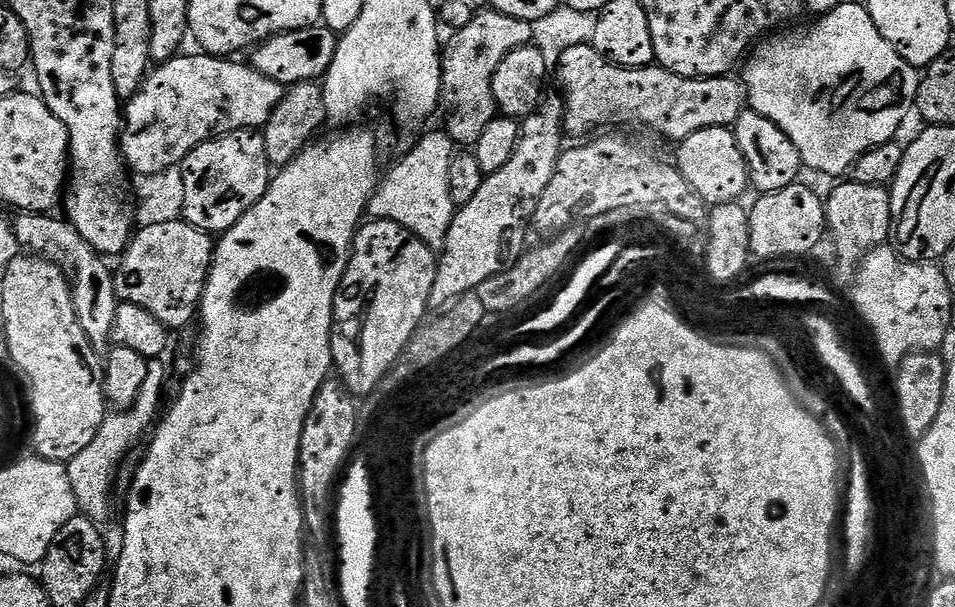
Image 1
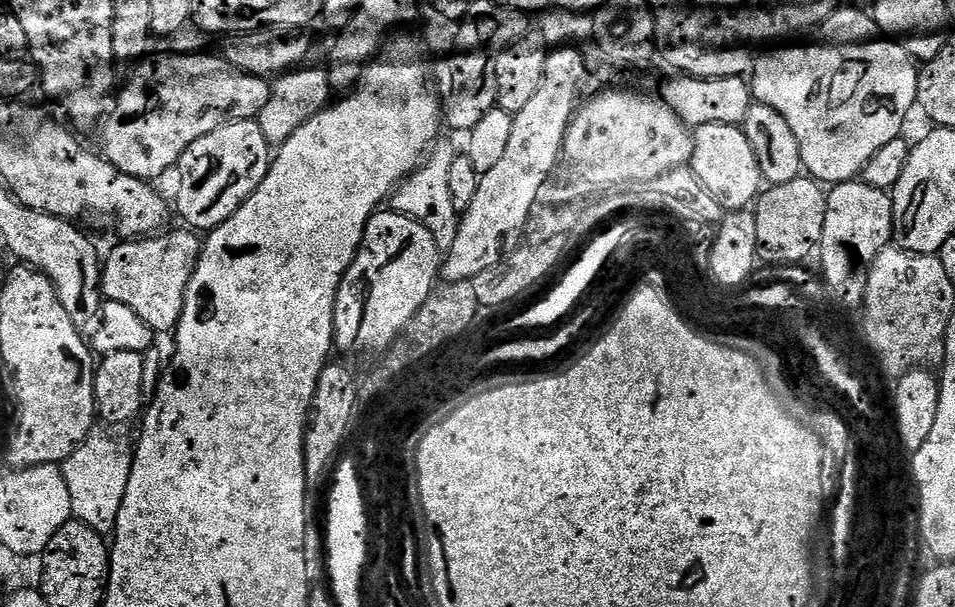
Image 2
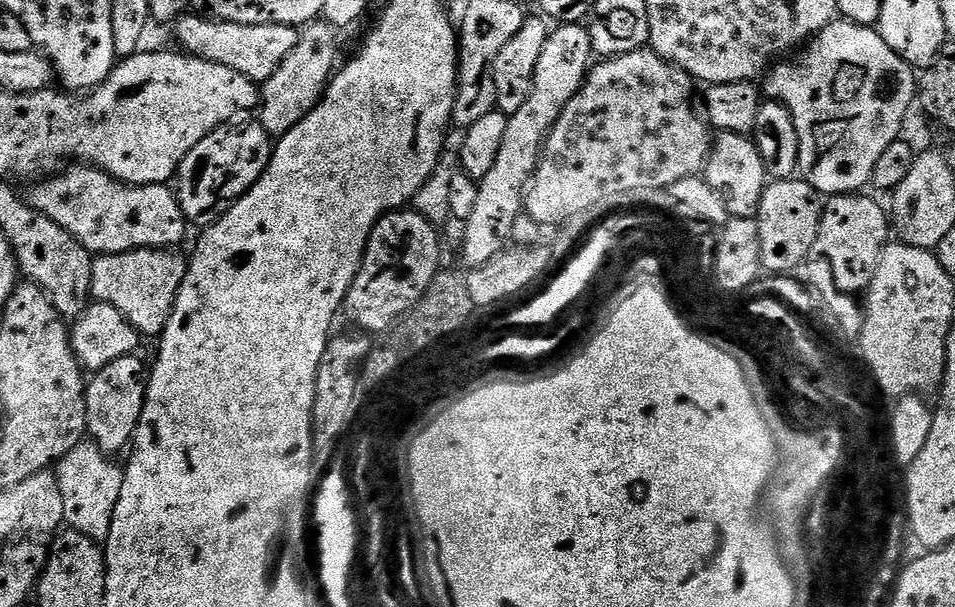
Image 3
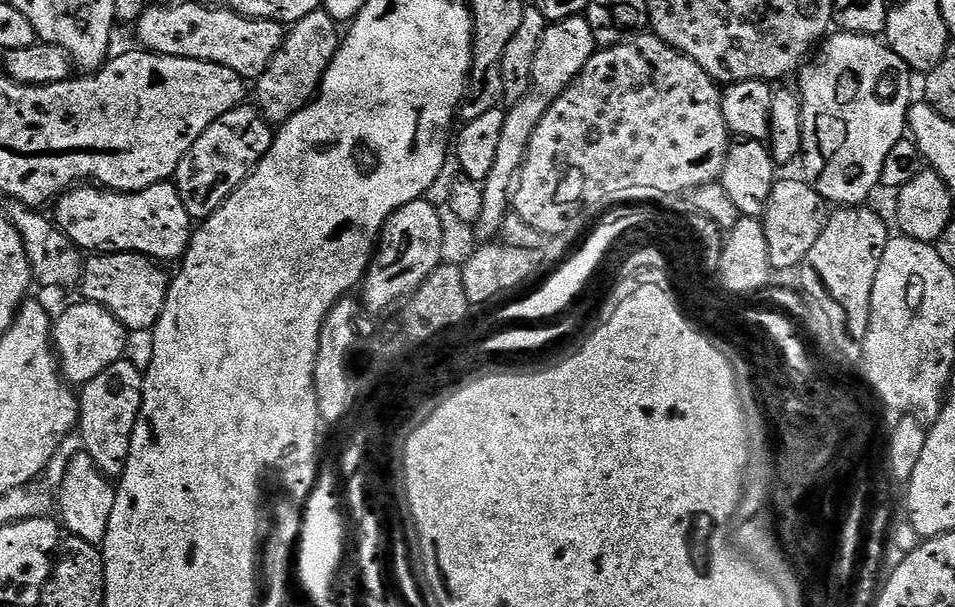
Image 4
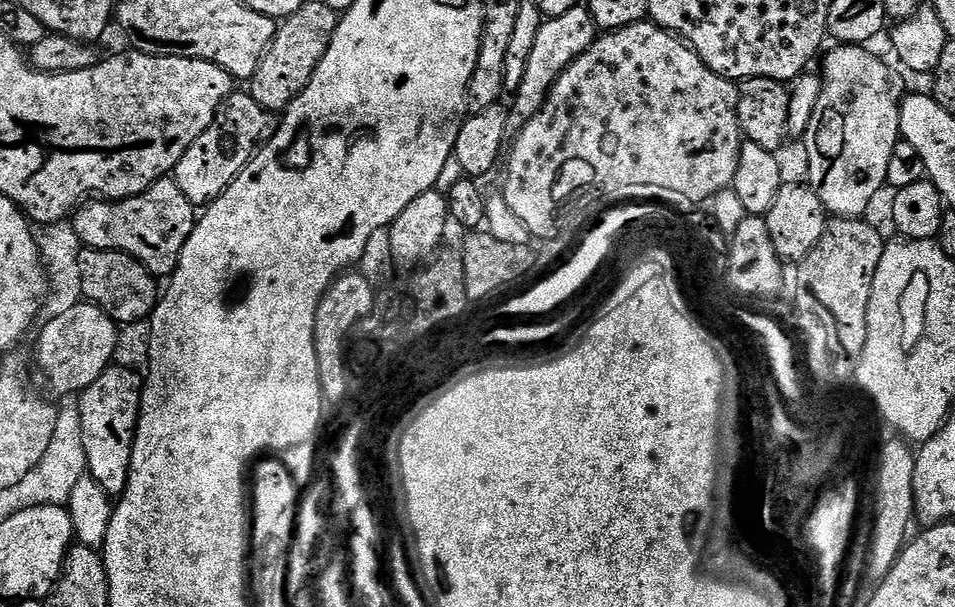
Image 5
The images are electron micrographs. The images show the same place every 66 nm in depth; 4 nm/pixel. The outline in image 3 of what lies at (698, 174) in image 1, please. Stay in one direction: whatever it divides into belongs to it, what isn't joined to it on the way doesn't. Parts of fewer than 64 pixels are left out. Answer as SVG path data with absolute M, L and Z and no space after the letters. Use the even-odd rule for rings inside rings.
M720 132L715 137L702 175L708 185L722 198L729 217L755 217L758 206L762 202L764 189L770 183L769 174L762 162L762 154L758 154L756 149L755 139L738 132Z

